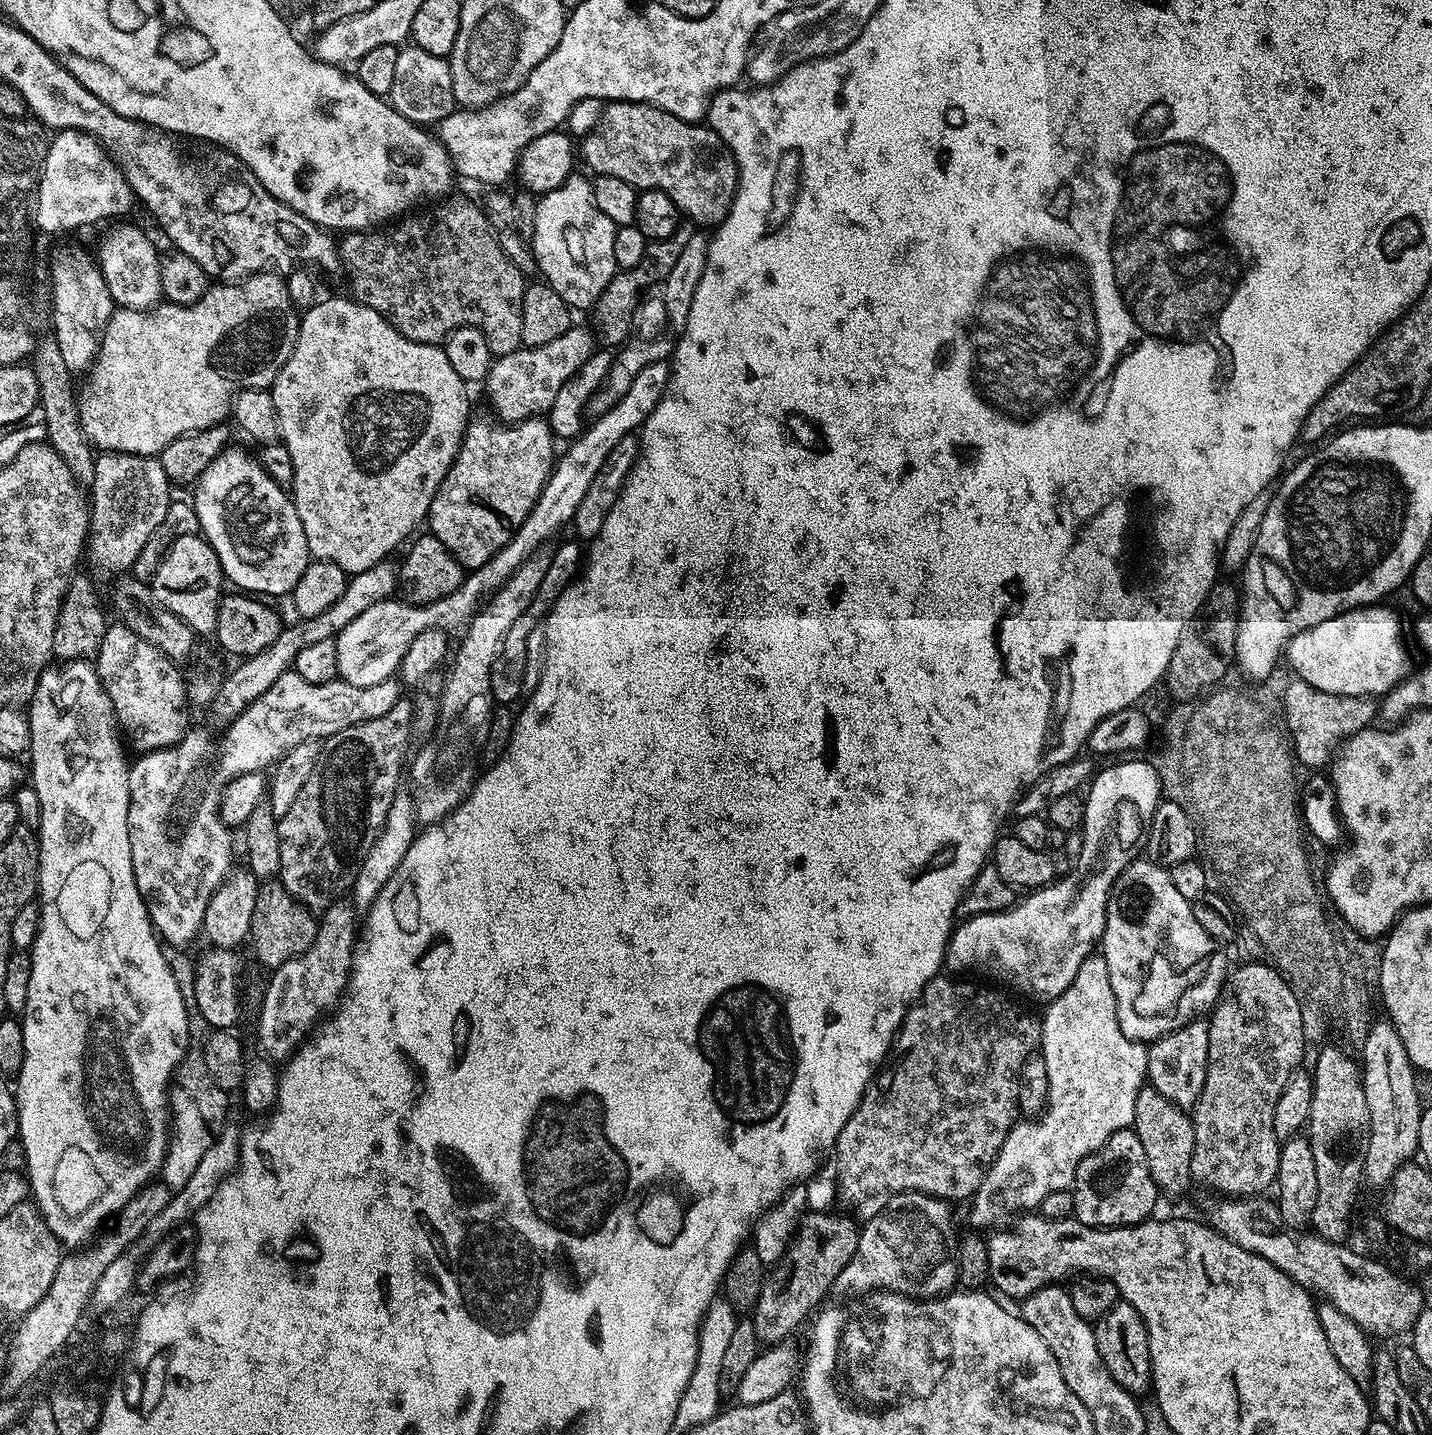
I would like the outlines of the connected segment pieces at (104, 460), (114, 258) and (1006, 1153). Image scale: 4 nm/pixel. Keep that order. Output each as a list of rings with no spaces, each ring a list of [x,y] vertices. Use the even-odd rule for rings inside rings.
[[[104,452],[96,456],[86,552],[102,571],[127,573],[132,569],[138,554],[142,554],[142,546],[150,542],[154,530],[166,518],[168,491],[166,470],[162,470],[156,456],[135,456],[129,452]]]
[[[120,222],[104,236],[100,244],[98,263],[106,278],[106,286],[110,286],[110,298],[113,305],[121,308],[150,308],[161,299],[160,290],[160,257],[152,240],[140,228],[132,224]]]
[[[1103,955],[1087,956],[1082,966],[1078,966],[1074,982],[1070,982],[1068,989],[1047,1007],[1048,1013],[1042,1016],[1042,1057],[1049,1078],[1047,1108],[1039,1118],[1017,1122],[1008,1131],[1002,1150],[998,1150],[984,1180],[970,1200],[971,1227],[976,1230],[999,1229],[1005,1222],[1039,1209],[1046,1194],[1071,1189],[1082,1158],[1100,1149],[1118,1130],[1132,1128],[1136,1113],[1134,1102],[1138,1102],[1140,1089],[1148,1080],[1148,1049],[1141,1041],[1131,1040],[1122,1034],[1114,990],[1110,990],[1110,970],[1106,970]]]

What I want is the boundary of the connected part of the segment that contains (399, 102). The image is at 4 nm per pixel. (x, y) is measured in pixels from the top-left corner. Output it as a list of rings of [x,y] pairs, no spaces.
[[[415,46],[401,47],[394,69],[394,86],[390,104],[395,115],[404,116],[409,122],[421,126],[439,125],[441,120],[457,111],[454,82],[450,78],[450,66],[447,59]]]

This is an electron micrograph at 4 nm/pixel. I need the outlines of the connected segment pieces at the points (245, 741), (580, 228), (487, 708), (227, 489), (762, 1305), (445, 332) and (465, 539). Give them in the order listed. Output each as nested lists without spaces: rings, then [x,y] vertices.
[[[289,670],[228,725],[220,744],[215,744],[202,733],[192,730],[174,747],[145,752],[139,757],[137,764],[133,763],[129,767],[128,833],[134,878],[144,904],[148,907],[152,927],[156,929],[161,941],[188,946],[196,935],[201,935],[206,906],[233,867],[233,833],[220,819],[220,798],[226,785],[243,772],[264,772],[271,769],[276,761],[294,750],[294,746],[298,746],[303,740],[327,738],[370,718],[382,718],[382,714],[386,714],[386,710],[390,710],[390,706],[394,706],[394,702],[402,698],[400,688],[402,689],[401,681],[396,678],[365,688],[350,686],[350,682],[339,678],[325,684],[311,684],[294,670]]]
[[[570,175],[566,182],[562,182],[562,186],[543,193],[537,199],[530,247],[539,275],[544,275],[541,276],[543,283],[550,285],[568,303],[569,308],[591,309],[616,275],[618,269],[614,262],[614,234],[617,227],[614,222],[610,222],[610,218],[606,218],[606,214],[602,214],[602,210],[598,210],[598,202],[594,200],[592,180],[589,177]]]
[[[541,546],[529,553],[501,588],[487,597],[486,603],[467,623],[468,634],[460,644],[444,694],[440,700],[440,717],[436,720],[436,733],[419,754],[412,768],[412,797],[416,805],[416,818],[421,825],[436,824],[467,798],[478,779],[476,759],[481,759],[484,743],[490,730],[494,701],[490,690],[490,670],[500,656],[502,642],[510,626],[534,602],[546,570],[554,563],[553,549]]]
[[[229,446],[220,452],[218,458],[214,458],[210,466],[206,466],[206,470],[194,485],[194,507],[198,514],[200,532],[218,554],[220,568],[225,577],[240,587],[237,589],[248,594],[259,594],[264,598],[287,597],[310,563],[302,518],[298,518],[298,510],[291,495],[285,489],[283,492],[280,487],[281,481],[274,479],[255,455],[252,457],[250,453],[235,446]]]
[[[824,1212],[812,1214],[804,1216],[787,1252],[767,1273],[762,1294],[751,1313],[754,1334],[761,1345],[785,1343],[789,1339],[788,1335],[808,1315],[813,1315],[812,1308],[818,1307],[824,1295],[833,1291],[838,1274],[846,1270],[850,1258],[854,1258],[858,1250],[860,1228],[851,1215],[827,1216]]]
[[[449,195],[447,198],[433,203],[436,205],[429,212],[417,211],[415,214],[405,215],[399,222],[393,223],[383,230],[352,230],[347,234],[341,235],[344,237],[339,237],[338,240],[339,267],[341,269],[344,267],[344,272],[348,275],[348,284],[352,287],[352,292],[350,291],[351,299],[358,301],[360,304],[370,306],[370,310],[378,310],[378,314],[386,317],[389,324],[393,324],[406,338],[410,338],[414,342],[422,342],[423,344],[435,344],[443,341],[454,330],[459,328],[477,328],[482,330],[482,334],[488,340],[493,357],[497,358],[510,354],[511,351],[521,347],[522,298],[524,297],[526,287],[525,273],[520,272],[518,266],[514,266],[514,262],[510,262],[510,258],[506,258],[502,246],[498,246],[498,238],[492,233],[492,227],[486,218],[483,207],[477,201],[475,204],[474,201],[467,200],[464,196],[451,196]]]
[[[533,418],[494,428],[469,423],[460,453],[428,507],[426,524],[465,570],[482,567],[526,522],[554,467],[554,437],[547,419]]]

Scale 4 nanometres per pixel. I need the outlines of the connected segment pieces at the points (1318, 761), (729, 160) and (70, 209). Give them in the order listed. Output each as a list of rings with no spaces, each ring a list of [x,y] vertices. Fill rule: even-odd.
[[[1299,678],[1293,681],[1283,687],[1283,725],[1290,737],[1295,759],[1312,768],[1308,770],[1320,770],[1324,763],[1324,767],[1329,763],[1342,741],[1369,727],[1375,721],[1372,719],[1377,719],[1378,704],[1371,696],[1326,694],[1326,690],[1318,690]]]
[[[626,100],[605,103],[598,122],[579,141],[578,152],[584,155],[596,176],[622,178],[622,182],[630,182],[637,190],[658,190],[671,198],[674,206],[678,206],[687,219],[689,216],[693,220],[693,225],[708,230],[715,229],[728,217],[736,197],[736,160],[718,133],[703,123],[683,120],[652,104]]]
[[[61,128],[48,141],[48,153],[34,193],[34,224],[44,232],[72,232],[111,216],[124,218],[134,205],[132,187],[104,145],[89,132]]]

